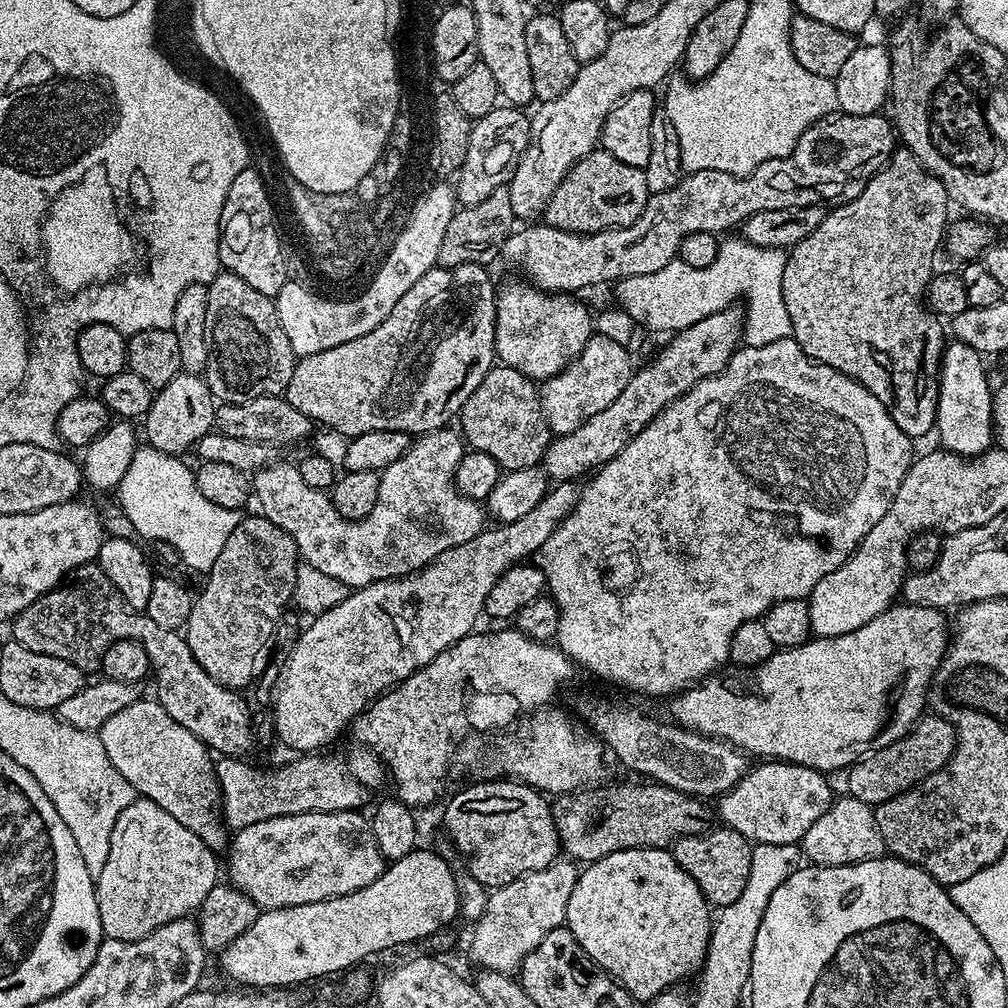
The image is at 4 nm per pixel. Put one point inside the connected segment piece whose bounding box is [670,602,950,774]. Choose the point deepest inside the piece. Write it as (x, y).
(825, 704)

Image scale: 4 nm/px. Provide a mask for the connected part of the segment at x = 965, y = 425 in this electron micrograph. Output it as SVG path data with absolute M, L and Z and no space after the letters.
M952 342L940 358L940 393L936 411L935 435L940 435L941 449L955 452L957 456L971 458L988 451L994 444L992 426L993 385L988 385L981 353L970 346Z

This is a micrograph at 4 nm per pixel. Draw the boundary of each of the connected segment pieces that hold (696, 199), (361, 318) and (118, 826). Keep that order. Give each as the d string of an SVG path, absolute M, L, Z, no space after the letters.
M845 112L839 114L833 114L830 116L824 116L818 122L813 124L804 131L798 138L798 142L794 146L794 150L789 156L779 156L773 160L767 160L762 162L756 167L756 169L746 176L735 176L729 172L723 172L722 170L698 170L697 172L689 172L680 177L678 186L673 186L671 190L662 190L661 192L653 192L648 197L646 206L642 210L642 214L632 224L626 225L625 228L607 228L601 232L589 232L587 234L583 232L567 232L566 230L558 230L557 228L550 227L546 222L532 222L521 230L513 231L509 236L508 241L504 243L504 250L502 253L503 259L509 260L512 264L521 264L524 267L523 275L527 277L531 283L535 284L537 288L543 288L546 292L554 292L557 294L576 294L579 293L579 288L588 288L591 284L608 284L613 282L619 282L626 278L634 278L635 276L641 276L642 274L654 274L654 270L662 270L662 266L666 266L672 260L677 259L680 243L686 239L690 234L698 234L699 232L711 232L713 234L724 234L727 228L743 225L745 220L750 219L754 214L758 214L762 210L786 210L790 206L810 206L811 204L824 204L832 200L831 202L843 202L846 200L853 200L858 198L858 194L862 194L864 189L864 181L869 180L876 171L884 167L887 164L888 159L892 156L892 153L897 151L898 137L896 135L895 127L887 115L877 114L875 116L851 116Z
M436 188L427 199L419 205L412 220L411 227L401 236L395 252L385 265L384 271L363 299L350 304L330 304L317 300L309 295L302 285L288 282L274 297L278 310L278 322L282 322L282 330L286 330L286 338L290 338L290 346L297 358L318 354L322 350L330 350L330 346L342 346L342 342L350 342L354 338L362 338L374 326L378 326L394 310L398 298L422 278L431 268L437 267L438 249L442 246L442 234L446 234L446 226L450 226L450 218L458 211L458 201L453 189Z
M136 799L133 804L126 806L126 810L122 810L122 814L118 814L118 820L114 822L114 830L110 834L110 854L106 858L106 866L102 866L102 870L95 877L98 914L102 918L102 930L105 937L109 940L137 940L138 938L146 938L146 934L158 930L158 926L166 926L166 922L174 922L178 918L195 913L199 909L201 902L206 898L206 894L210 894L210 890L218 883L216 860L218 860L217 853L212 852L206 846L206 843L202 842L201 838L198 838L198 835L182 826L166 810L162 810L160 806L150 800Z

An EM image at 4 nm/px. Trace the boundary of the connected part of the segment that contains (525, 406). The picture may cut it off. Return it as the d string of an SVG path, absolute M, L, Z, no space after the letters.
M501 364L493 365L478 389L463 404L458 426L465 443L473 451L494 458L503 471L537 467L552 441L537 383L520 371Z

